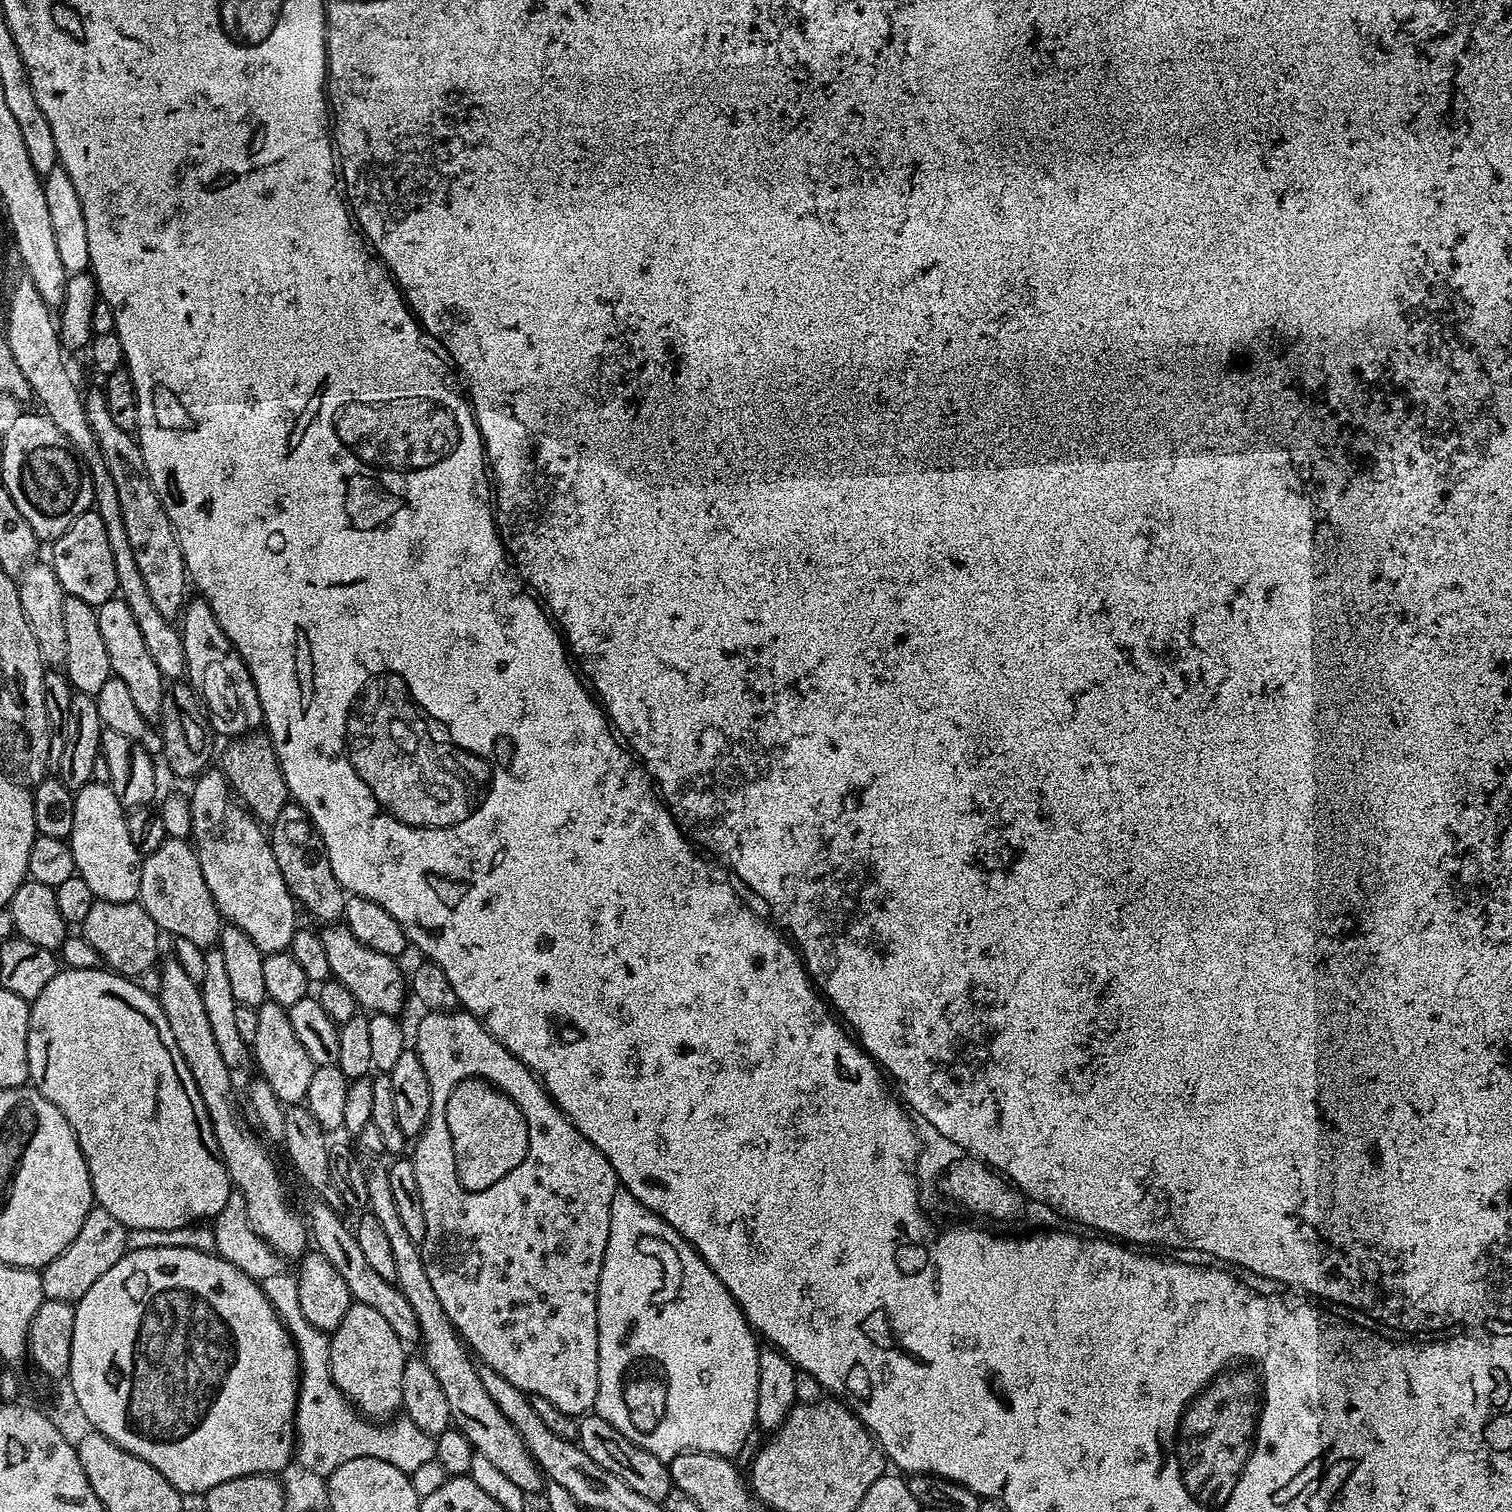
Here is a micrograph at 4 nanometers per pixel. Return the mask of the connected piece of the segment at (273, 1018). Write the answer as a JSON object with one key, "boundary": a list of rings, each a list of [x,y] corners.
{"boundary":[[[265,1002],[256,1009],[258,1014],[258,1031],[254,1042],[250,1046],[254,1068],[259,1079],[270,1082],[274,1094],[285,1106],[299,1104],[303,1101],[306,1090],[310,1090],[310,1078],[314,1074],[316,1064],[306,1054],[302,1042],[294,1034],[294,1026],[290,1026],[287,1008],[278,1006],[271,1002]]]}

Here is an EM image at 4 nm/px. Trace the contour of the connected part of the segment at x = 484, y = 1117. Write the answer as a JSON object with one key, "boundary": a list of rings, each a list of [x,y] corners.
{"boundary":[[[472,1077],[452,1088],[446,1102],[456,1177],[467,1192],[481,1192],[500,1181],[525,1160],[529,1150],[528,1120],[511,1095],[493,1083]]]}

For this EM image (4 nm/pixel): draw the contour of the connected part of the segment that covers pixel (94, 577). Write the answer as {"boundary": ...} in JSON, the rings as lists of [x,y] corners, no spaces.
{"boundary":[[[94,510],[86,511],[78,518],[74,518],[74,522],[70,522],[70,530],[63,532],[57,540],[51,541],[50,548],[52,548],[51,568],[67,595],[82,598],[82,602],[93,606],[98,606],[117,595],[118,574],[114,570],[114,550],[110,550],[110,538],[106,535],[106,522],[102,522],[102,518]]]}

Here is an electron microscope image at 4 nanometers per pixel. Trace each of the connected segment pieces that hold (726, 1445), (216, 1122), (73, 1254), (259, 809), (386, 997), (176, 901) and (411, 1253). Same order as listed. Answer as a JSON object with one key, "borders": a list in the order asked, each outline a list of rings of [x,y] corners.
{"borders":[[[[617,1187],[610,1202],[610,1238],[606,1242],[606,1254],[602,1262],[602,1274],[598,1282],[598,1394],[595,1415],[602,1417],[614,1430],[626,1434],[630,1442],[642,1446],[659,1460],[670,1462],[683,1452],[709,1452],[715,1456],[734,1458],[746,1439],[746,1434],[756,1427],[756,1407],[758,1406],[758,1354],[761,1345],[758,1337],[748,1325],[748,1319],[738,1306],[738,1302],[726,1290],[714,1270],[699,1256],[682,1234],[674,1230],[658,1214],[654,1214],[630,1190]]],[[[168,958],[164,965],[159,965],[161,988],[158,993],[160,1011],[166,1014],[166,1022],[170,1022],[170,1031],[174,1033],[174,1042],[186,1058],[186,1066],[190,1070],[190,1078],[194,1078],[194,1086],[198,1086],[198,1094],[202,1094],[202,1102],[206,1106],[206,1114],[210,1118],[210,1126],[214,1130],[214,1138],[218,1138],[218,1150],[226,1162],[228,1176],[232,1180],[235,1191],[245,1198],[246,1214],[258,1236],[267,1242],[272,1251],[283,1258],[299,1258],[309,1251],[310,1232],[305,1221],[288,1205],[288,1192],[284,1189],[284,1180],[276,1169],[274,1161],[268,1157],[266,1149],[260,1145],[261,1137],[244,1125],[240,1117],[240,1108],[232,1097],[233,1069],[222,1062],[222,1054],[210,1030],[210,1018],[206,1018],[206,1006],[202,1006],[200,985],[174,958]]],[[[94,1206],[86,1214],[86,1222],[82,1222],[82,1230],[78,1230],[78,1238],[58,1254],[58,1258],[51,1260],[40,1272],[42,1278],[42,1290],[46,1300],[57,1300],[75,1305],[76,1301],[82,1299],[86,1290],[124,1257],[125,1252],[129,1251],[126,1242],[126,1234],[129,1229],[125,1228],[114,1214],[110,1214],[105,1208]]],[[[257,730],[246,736],[235,737],[229,744],[232,745],[225,750],[220,763],[218,760],[219,767],[228,780],[228,787],[261,825],[271,826],[290,802],[286,778],[282,774],[272,739],[263,731]]],[[[332,922],[325,928],[328,929],[321,931],[319,935],[335,980],[342,982],[342,986],[346,986],[350,994],[354,994],[357,1005],[365,1013],[399,1017],[404,1008],[404,992],[406,996],[406,976],[400,973],[400,968],[396,965],[399,963],[386,954],[363,945],[343,922]]],[[[166,839],[158,850],[143,857],[138,902],[161,933],[169,932],[176,940],[194,942],[194,946],[207,950],[220,939],[222,917],[203,877],[198,854],[187,839]]],[[[376,1158],[363,1161],[365,1184],[368,1197],[367,1211],[382,1222],[382,1231],[390,1242],[394,1263],[396,1266],[396,1279],[394,1281],[402,1294],[406,1294],[406,1302],[410,1302],[414,1310],[414,1318],[418,1320],[420,1331],[419,1343],[424,1344],[422,1359],[426,1366],[430,1366],[434,1378],[438,1378],[438,1386],[442,1386],[442,1394],[446,1394],[446,1402],[450,1405],[452,1424],[462,1434],[466,1434],[472,1443],[475,1454],[482,1455],[503,1475],[510,1478],[515,1486],[526,1494],[538,1491],[545,1487],[546,1477],[536,1464],[536,1459],[530,1454],[526,1442],[510,1426],[506,1414],[494,1406],[490,1394],[486,1394],[486,1386],[482,1386],[482,1378],[476,1373],[478,1364],[469,1354],[464,1342],[446,1310],[442,1310],[442,1302],[438,1302],[438,1294],[434,1294],[434,1286],[430,1286],[430,1278],[426,1278],[426,1266],[420,1257],[420,1249],[406,1234],[398,1210],[394,1207],[394,1197],[390,1191],[390,1178],[388,1177],[388,1164]]]]}

